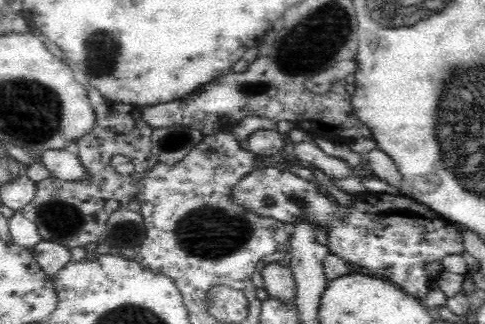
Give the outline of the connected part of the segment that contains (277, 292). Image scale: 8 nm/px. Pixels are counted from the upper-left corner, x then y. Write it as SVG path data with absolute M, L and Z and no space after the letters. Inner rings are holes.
M280 261L270 262L260 274L265 284L264 297L276 297L284 303L295 298L297 285L290 266L284 266Z

